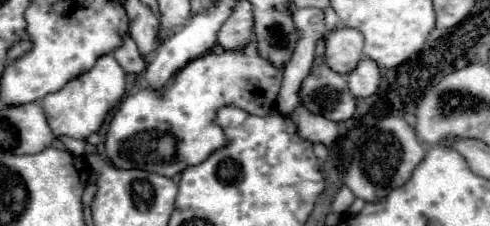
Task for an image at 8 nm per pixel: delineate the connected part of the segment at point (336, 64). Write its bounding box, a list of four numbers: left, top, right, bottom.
[325,28,363,74]

